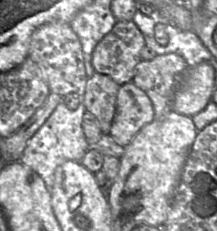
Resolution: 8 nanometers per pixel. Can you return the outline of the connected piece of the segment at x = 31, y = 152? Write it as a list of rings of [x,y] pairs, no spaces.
[[[81,97],[76,110],[70,110],[64,101],[60,102],[50,117],[28,141],[21,155],[19,161],[35,171],[43,179],[49,190],[52,189],[54,184],[56,168],[66,161],[80,162],[89,150],[89,144],[82,128],[85,112],[83,97]]]

